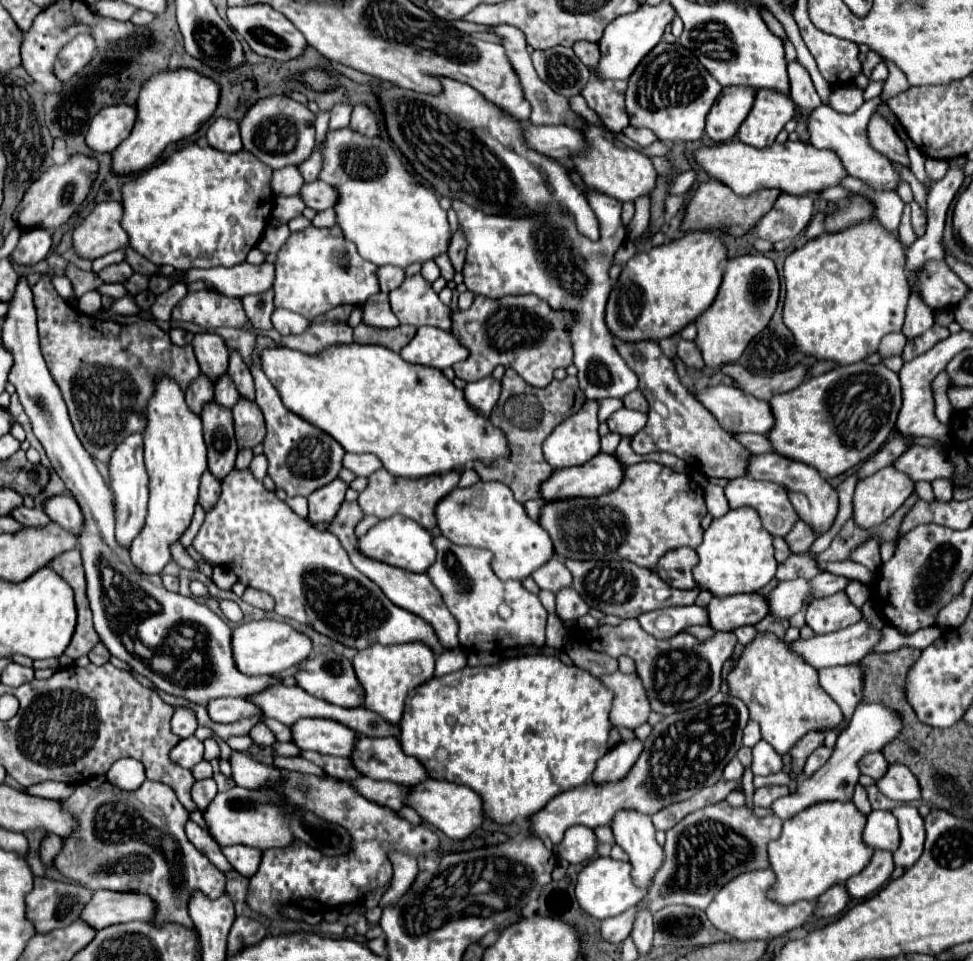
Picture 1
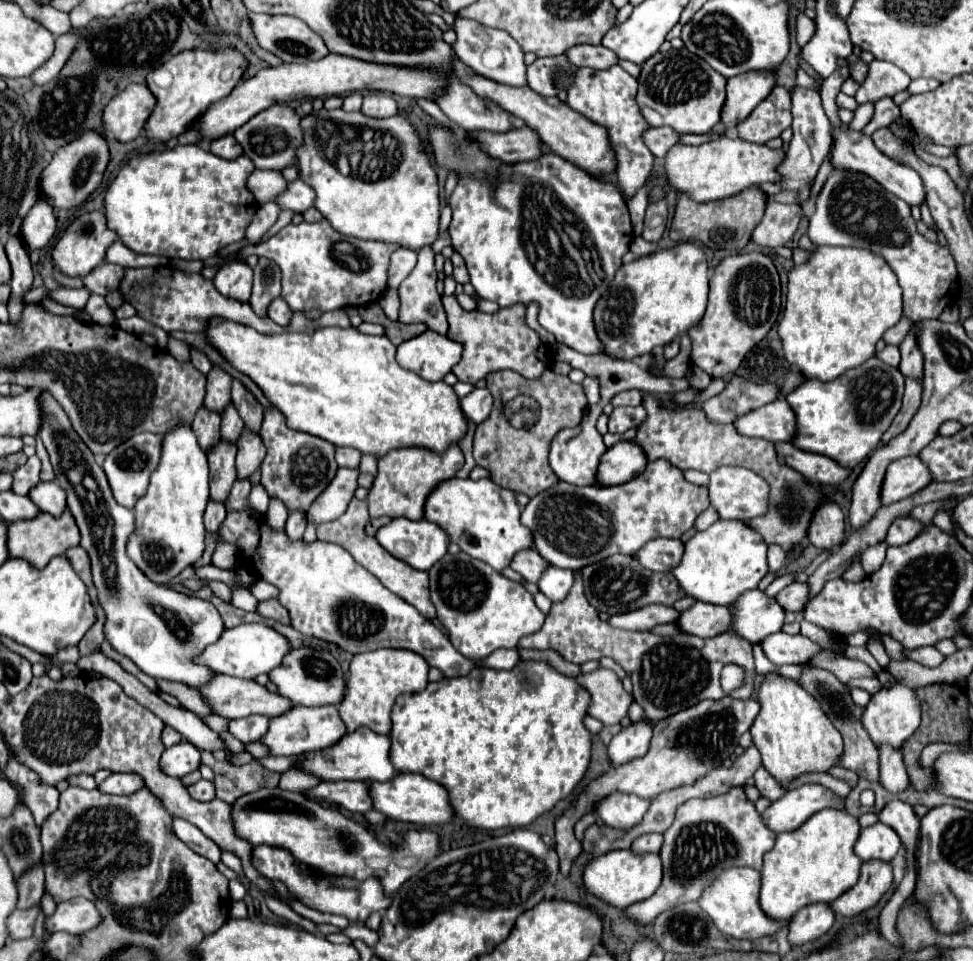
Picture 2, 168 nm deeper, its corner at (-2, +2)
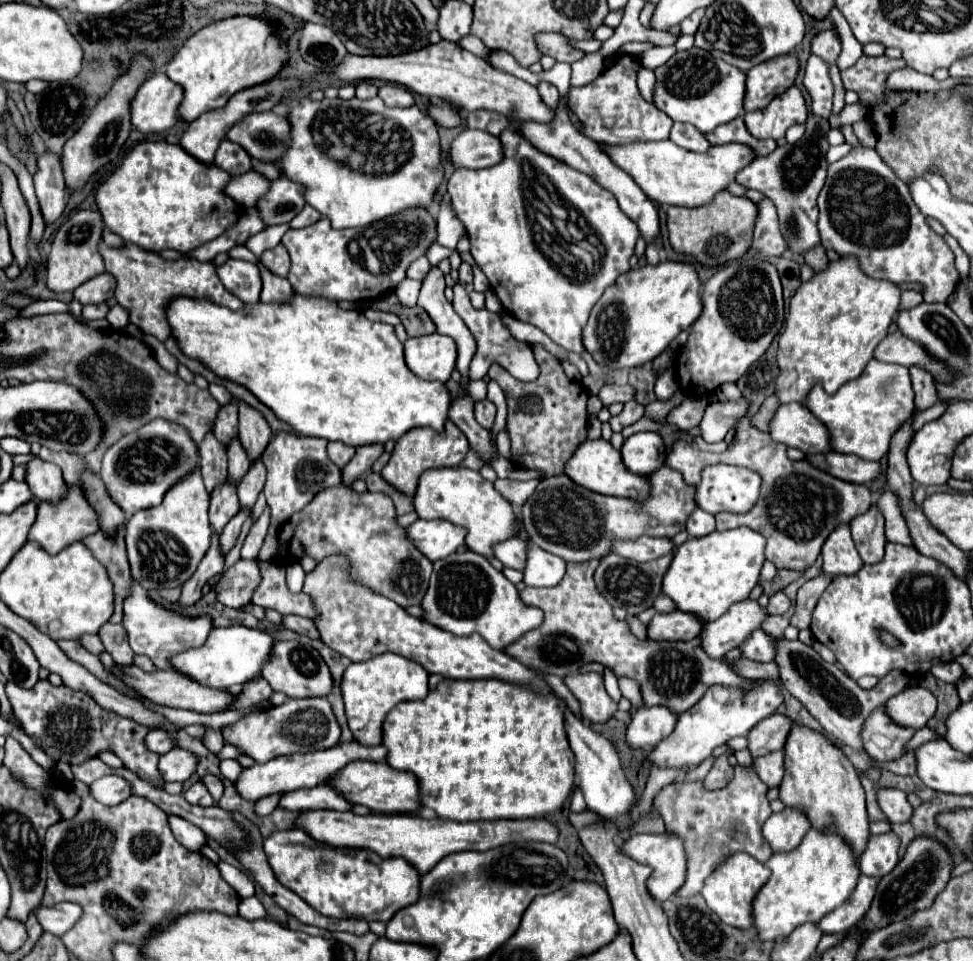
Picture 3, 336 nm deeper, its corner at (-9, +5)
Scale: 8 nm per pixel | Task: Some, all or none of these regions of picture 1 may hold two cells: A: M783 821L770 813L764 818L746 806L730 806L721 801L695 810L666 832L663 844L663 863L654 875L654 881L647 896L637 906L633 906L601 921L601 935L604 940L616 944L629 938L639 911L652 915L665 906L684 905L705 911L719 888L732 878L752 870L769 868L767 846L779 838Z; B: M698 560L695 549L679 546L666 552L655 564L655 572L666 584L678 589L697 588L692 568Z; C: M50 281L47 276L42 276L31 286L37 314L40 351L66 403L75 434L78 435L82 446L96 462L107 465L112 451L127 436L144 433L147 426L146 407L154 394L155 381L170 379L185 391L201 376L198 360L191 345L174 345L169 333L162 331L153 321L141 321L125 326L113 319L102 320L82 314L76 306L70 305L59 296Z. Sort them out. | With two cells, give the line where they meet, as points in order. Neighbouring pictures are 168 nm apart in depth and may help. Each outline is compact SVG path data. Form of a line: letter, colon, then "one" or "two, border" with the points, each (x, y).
A: one
B: one
C: one

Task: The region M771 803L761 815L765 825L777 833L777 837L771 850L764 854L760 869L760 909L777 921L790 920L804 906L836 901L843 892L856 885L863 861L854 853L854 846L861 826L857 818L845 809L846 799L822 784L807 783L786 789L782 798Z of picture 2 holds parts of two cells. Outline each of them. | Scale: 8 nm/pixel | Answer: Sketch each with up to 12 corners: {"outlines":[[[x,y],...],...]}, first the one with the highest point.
{"outlines":[[[822,784],[786,789],[761,814],[774,833],[796,830],[819,810],[845,809]],[[826,808],[777,833],[760,909],[790,920],[858,882],[861,832]]]}

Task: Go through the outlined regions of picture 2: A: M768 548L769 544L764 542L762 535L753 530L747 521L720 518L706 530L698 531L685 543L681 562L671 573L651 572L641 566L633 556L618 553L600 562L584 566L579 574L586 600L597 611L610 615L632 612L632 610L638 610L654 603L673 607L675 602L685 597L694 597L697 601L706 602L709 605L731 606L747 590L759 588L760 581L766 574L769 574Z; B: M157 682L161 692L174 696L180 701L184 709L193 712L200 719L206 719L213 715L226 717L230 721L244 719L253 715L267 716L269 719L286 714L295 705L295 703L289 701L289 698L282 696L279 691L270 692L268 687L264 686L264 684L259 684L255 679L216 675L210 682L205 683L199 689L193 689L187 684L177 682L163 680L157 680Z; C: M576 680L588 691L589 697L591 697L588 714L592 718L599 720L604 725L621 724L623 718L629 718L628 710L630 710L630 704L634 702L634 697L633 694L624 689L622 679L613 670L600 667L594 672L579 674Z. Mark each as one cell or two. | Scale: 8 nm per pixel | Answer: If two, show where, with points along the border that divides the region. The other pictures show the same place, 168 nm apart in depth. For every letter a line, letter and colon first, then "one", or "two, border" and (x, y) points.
A: two, border (671, 572), (678, 584), (687, 596)
B: two, border (199, 689), (211, 707), (213, 714)
C: one

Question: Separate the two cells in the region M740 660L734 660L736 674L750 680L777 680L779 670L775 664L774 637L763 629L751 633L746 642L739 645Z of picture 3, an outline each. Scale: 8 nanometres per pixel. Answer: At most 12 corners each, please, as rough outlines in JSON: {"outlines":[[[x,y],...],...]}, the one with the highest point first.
{"outlines":[[[763,629],[739,645],[740,658],[775,660],[774,637]],[[734,660],[734,671],[750,680],[777,680],[775,662]]]}

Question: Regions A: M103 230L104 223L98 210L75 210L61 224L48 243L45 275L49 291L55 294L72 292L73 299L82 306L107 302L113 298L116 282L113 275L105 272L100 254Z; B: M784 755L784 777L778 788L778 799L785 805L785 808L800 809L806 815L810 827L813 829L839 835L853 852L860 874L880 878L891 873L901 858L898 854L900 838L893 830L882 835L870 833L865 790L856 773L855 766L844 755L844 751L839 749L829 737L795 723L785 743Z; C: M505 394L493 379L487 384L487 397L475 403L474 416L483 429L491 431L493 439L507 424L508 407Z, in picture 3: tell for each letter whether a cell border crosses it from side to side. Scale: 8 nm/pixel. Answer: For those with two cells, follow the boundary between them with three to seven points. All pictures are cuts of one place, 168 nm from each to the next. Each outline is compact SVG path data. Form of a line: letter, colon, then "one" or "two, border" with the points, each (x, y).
A: two, border (104, 272), (89, 278), (72, 292)
B: two, border (872, 834), (867, 839), (866, 846), (859, 856), (858, 862)
C: two, border (486, 398), (496, 408), (491, 430)

